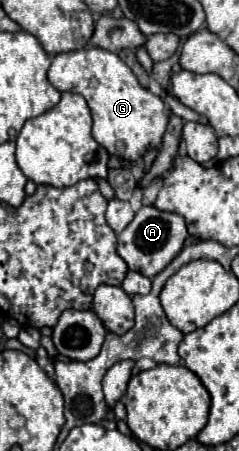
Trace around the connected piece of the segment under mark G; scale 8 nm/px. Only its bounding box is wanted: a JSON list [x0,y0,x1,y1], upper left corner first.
[48,48,168,162]

